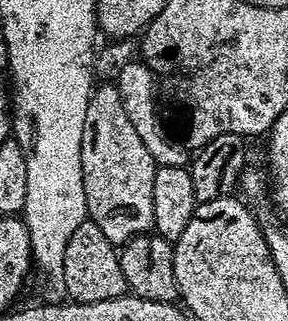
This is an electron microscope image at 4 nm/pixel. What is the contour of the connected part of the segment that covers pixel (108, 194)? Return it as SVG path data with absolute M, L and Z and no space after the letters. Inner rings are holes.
M101 82L94 87L89 97L87 118L83 122L83 142L81 143L81 165L83 166L83 194L85 195L85 211L88 219L93 220L103 234L115 246L124 246L131 240L144 236L153 226L153 191L155 174L158 165L151 158L151 150L143 146L143 138L139 138L135 126L131 126L131 118L127 118L127 110L123 110L123 98L119 94L116 83Z

